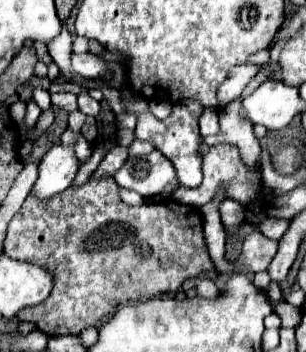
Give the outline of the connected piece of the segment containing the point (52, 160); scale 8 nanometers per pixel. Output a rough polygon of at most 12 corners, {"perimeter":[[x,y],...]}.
{"perimeter":[[52,147],[38,165],[30,195],[38,201],[72,185],[78,159]]}

